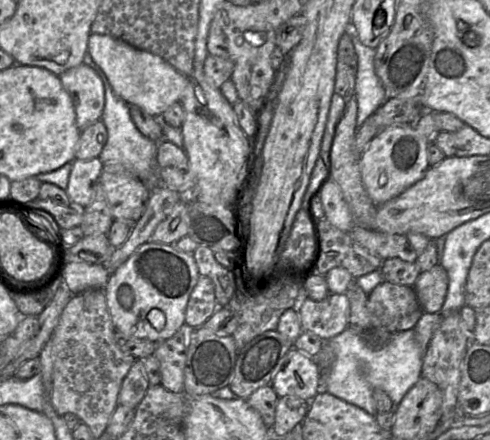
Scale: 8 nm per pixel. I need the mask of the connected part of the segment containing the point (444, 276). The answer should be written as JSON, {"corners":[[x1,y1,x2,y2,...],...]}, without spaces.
{"corners":[[436,264,420,273,413,287,423,312,439,313,448,290,448,274,442,264]]}

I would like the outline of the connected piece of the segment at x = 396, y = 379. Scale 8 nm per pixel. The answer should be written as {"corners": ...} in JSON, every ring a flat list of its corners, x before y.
{"corners":[[351,328,331,338,327,343,334,352,330,370,322,376,322,388,350,404,360,407,372,416,378,411,373,398,376,389,385,391,391,398,391,411,395,413,398,405,408,391,420,379,424,351,416,338,414,328,392,333,390,340,380,348,369,347]]}

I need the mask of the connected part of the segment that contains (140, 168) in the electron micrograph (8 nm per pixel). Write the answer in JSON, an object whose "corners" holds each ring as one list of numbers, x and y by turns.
{"corners":[[88,51,84,56,83,63,96,71,103,81,105,88,105,106,101,120,106,126,108,139,99,155,100,160,103,164,109,162,122,164,144,183,144,180,149,178,151,167,153,167,153,164,156,164,158,143,150,140,137,129,130,114,130,105,114,93,107,76,93,61]]}

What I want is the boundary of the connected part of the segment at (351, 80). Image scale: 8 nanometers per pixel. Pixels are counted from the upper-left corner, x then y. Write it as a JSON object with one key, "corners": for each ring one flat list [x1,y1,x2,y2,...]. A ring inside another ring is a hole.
{"corners":[[343,34,337,48,337,65,334,93,340,95,346,104,355,95,358,58,348,34]]}

